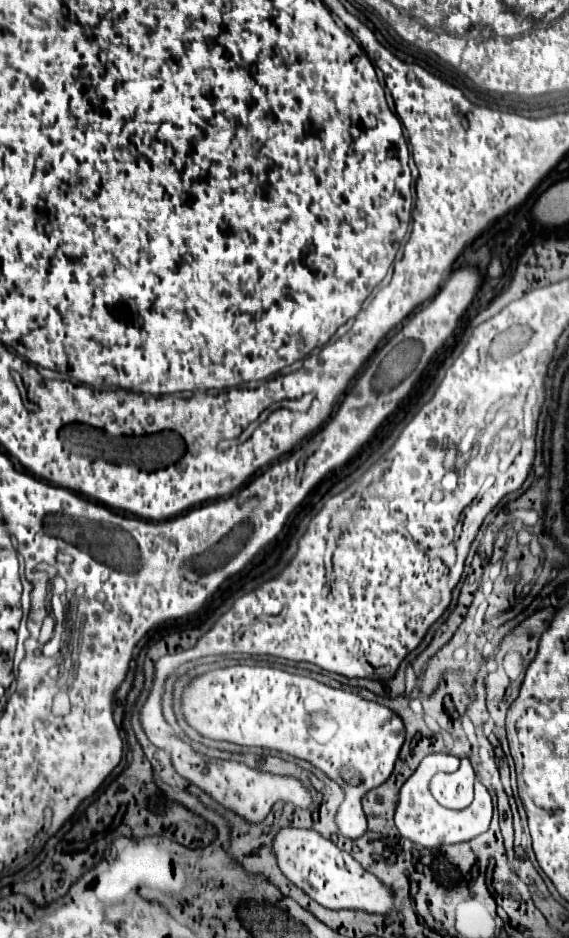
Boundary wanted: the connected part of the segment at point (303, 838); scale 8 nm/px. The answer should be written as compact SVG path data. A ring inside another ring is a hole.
M294 827L278 831L274 837L274 853L282 873L316 903L328 909L358 909L376 915L386 915L394 909L394 891L352 859L350 853L338 849L330 839L316 831ZM334 853L338 853L338 859Z

